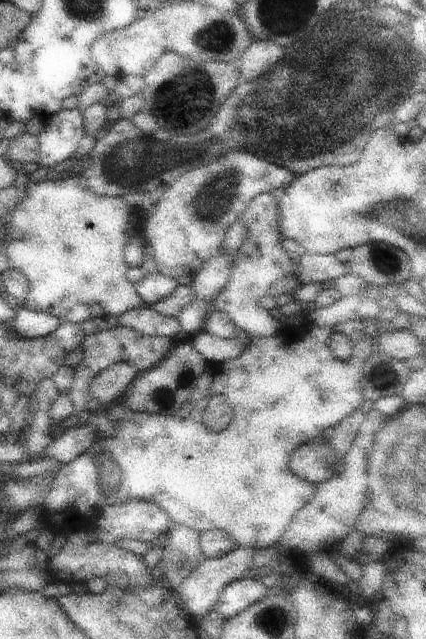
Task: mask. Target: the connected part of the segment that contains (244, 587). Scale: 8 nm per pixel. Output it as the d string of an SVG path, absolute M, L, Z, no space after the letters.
M242 578L242 580L228 584L222 590L218 604L216 604L216 610L220 612L220 616L224 620L230 620L230 618L242 614L252 604L260 602L262 598L266 598L266 586L262 584L262 580Z

